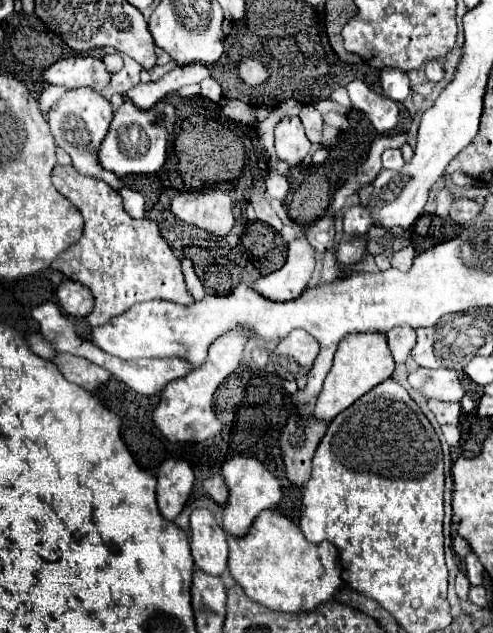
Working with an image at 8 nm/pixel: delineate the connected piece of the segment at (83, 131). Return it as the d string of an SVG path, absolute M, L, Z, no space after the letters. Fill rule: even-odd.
M71 89L49 111L49 125L51 125L51 133L55 137L55 143L69 153L69 157L73 159L73 167L81 175L101 179L107 185L111 185L115 191L121 191L123 189L121 179L117 175L113 175L113 171L105 171L97 163L97 147L101 147L101 139L105 139L105 131L109 131L111 121L113 121L111 103L93 89Z

